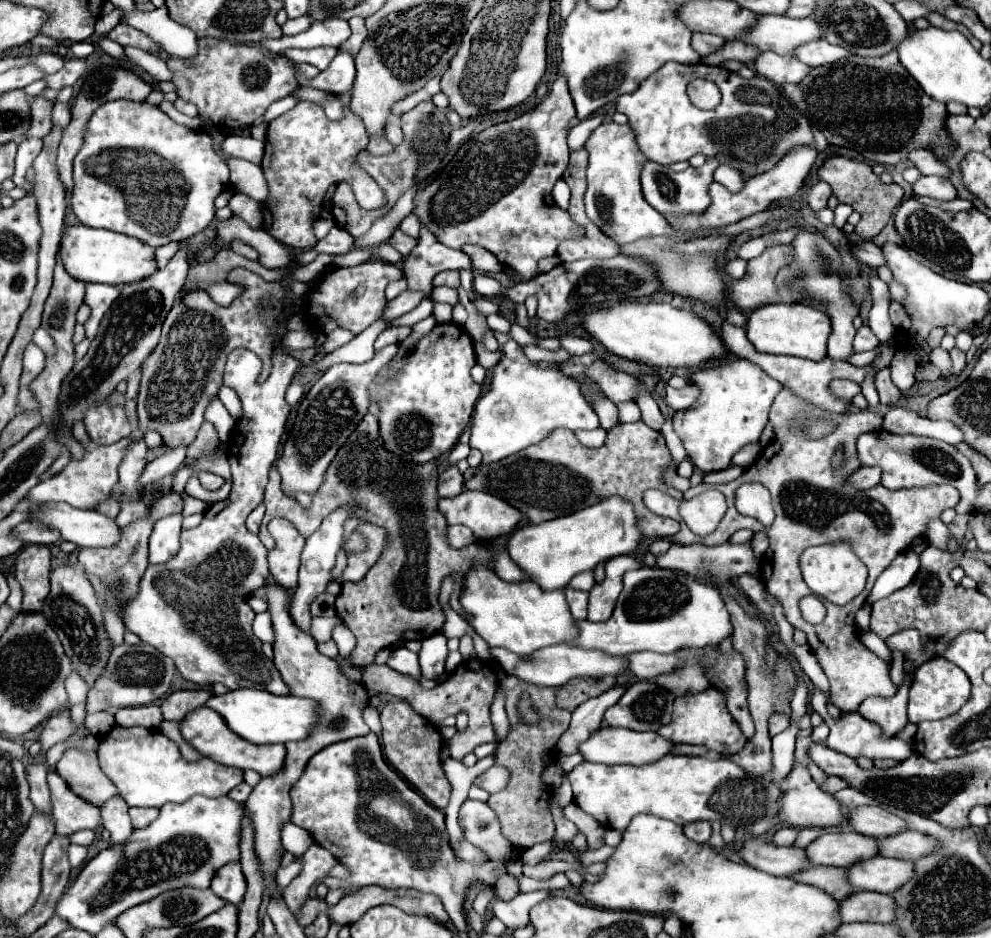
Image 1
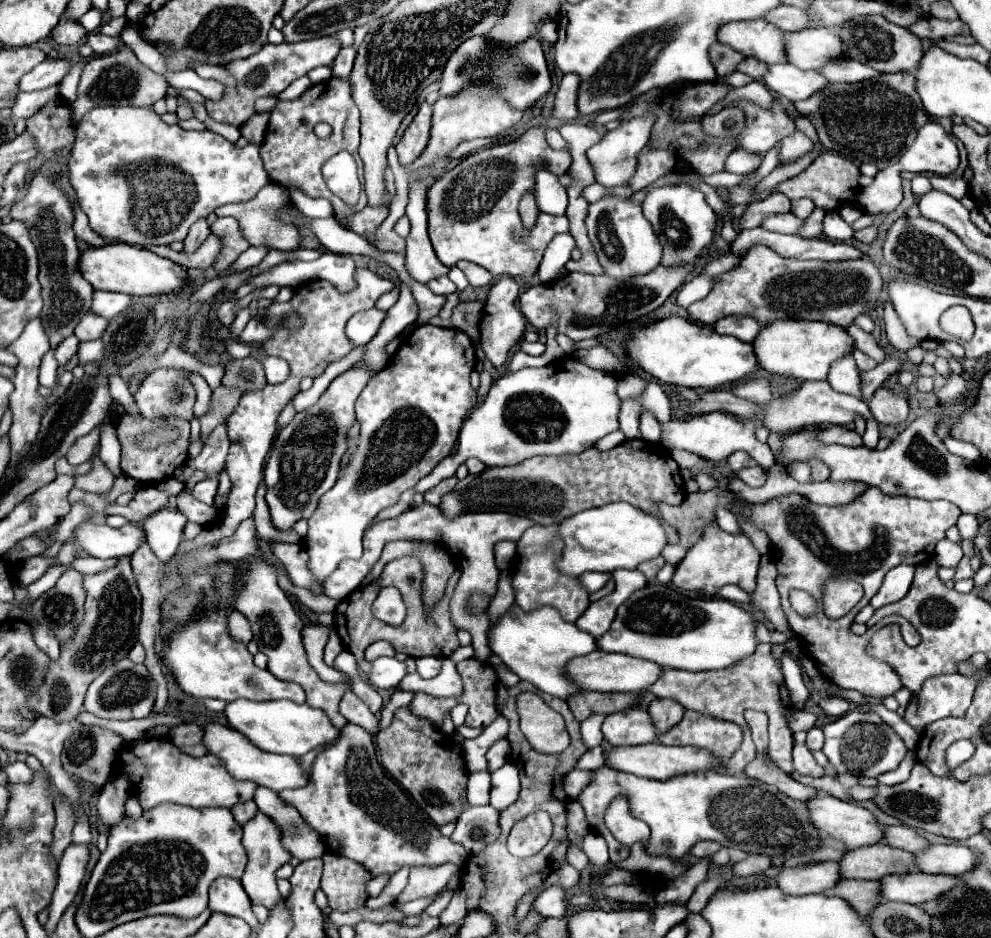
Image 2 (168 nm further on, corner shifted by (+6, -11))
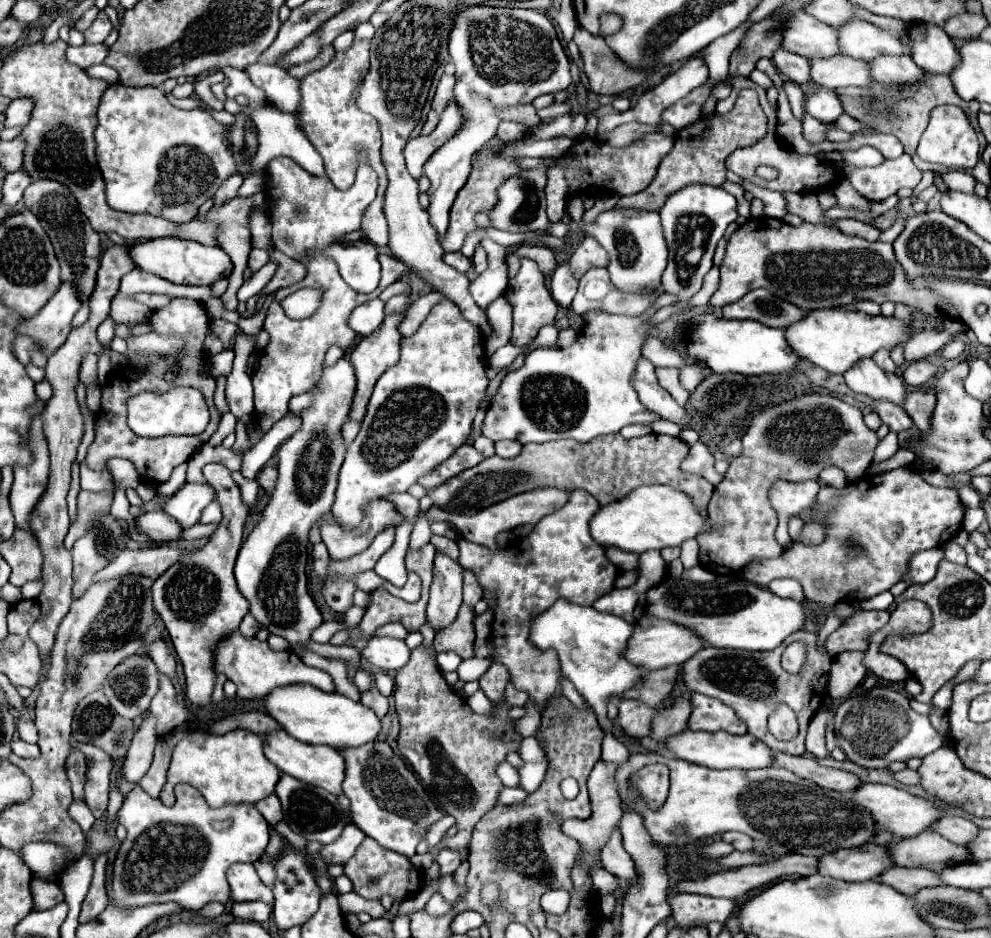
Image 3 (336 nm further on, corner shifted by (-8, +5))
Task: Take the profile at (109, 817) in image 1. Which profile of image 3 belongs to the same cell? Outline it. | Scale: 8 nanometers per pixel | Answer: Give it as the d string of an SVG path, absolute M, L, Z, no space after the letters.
M149 714L143 718L139 732L135 734L135 738L127 750L125 762L123 762L123 776L127 782L139 782L147 774L147 770L153 762L155 746L157 746L155 716Z

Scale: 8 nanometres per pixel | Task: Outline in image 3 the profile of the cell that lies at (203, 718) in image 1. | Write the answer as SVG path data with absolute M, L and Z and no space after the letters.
M273 730L263 734L265 742L263 742L263 752L267 756L269 762L273 762L281 772L303 780L307 784L315 784L319 788L325 788L327 792L337 796L339 804L343 811L345 811L345 823L351 823L351 815L349 812L350 801L345 796L342 790L343 778L345 778L345 762L343 756L335 750L335 748L327 748L327 746L313 746L313 744L303 744L295 738L291 738L287 732L283 730Z

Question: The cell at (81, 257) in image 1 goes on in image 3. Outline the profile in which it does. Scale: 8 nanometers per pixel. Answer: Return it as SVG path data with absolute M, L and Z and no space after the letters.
M153 238L139 244L133 244L129 248L131 258L135 260L135 266L143 272L151 272L155 276L161 276L173 284L213 284L219 278L231 274L231 260L229 256L217 248L217 246L203 246L193 240L181 240L181 238Z

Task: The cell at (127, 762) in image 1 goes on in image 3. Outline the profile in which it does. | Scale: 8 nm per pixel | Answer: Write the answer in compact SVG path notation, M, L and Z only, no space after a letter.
M193 730L191 734L185 734L173 748L167 784L163 786L163 792L159 796L161 802L167 806L175 802L173 786L179 782L195 786L213 808L227 802L255 804L257 800L273 794L279 780L279 770L265 758L261 744L263 736L247 730L233 730L223 736L215 736L205 730Z

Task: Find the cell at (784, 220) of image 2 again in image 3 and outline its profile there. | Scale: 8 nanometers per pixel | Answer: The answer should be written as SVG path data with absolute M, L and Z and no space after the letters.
M743 182L743 188L749 190L755 198L763 200L765 204L765 214L771 216L771 218L783 218L787 214L787 202L785 202L785 196L779 194L779 192L771 192L771 190L761 190L757 186L753 186L751 182Z

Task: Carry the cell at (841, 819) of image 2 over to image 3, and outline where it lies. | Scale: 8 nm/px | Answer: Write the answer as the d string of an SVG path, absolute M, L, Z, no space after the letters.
M861 784L859 788L855 788L851 800L855 800L855 804L859 804L861 808L867 808L867 812L871 812L871 818L875 820L875 824L879 828L891 832L897 838L915 836L915 834L927 830L931 822L941 818L941 812L933 806L931 800L911 796L909 792L899 790L895 786L887 786L887 784Z

